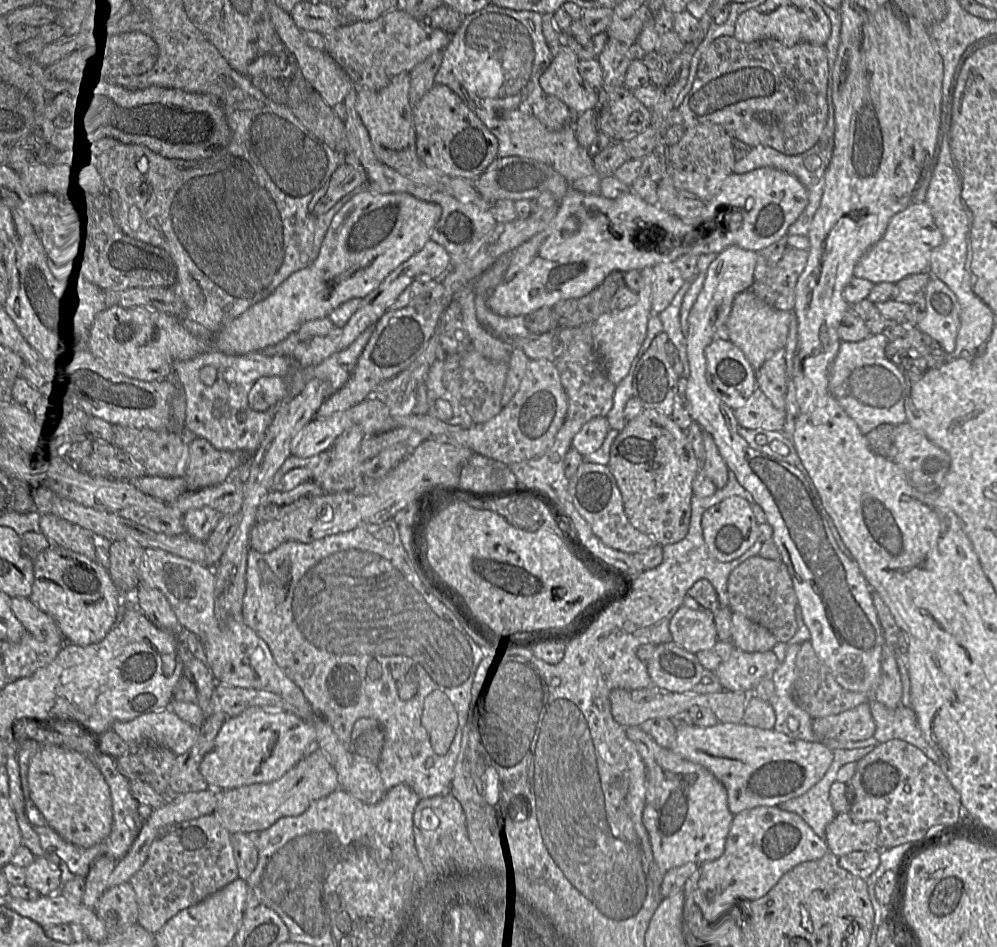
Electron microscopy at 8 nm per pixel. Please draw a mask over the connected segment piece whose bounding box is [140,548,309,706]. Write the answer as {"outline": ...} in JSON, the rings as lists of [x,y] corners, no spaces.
{"outline":[[[162,549],[144,550],[140,566],[140,584],[158,589],[167,598],[182,628],[199,637],[204,646],[206,662],[218,684],[270,691],[296,706],[305,706],[309,702],[301,689],[285,675],[276,663],[268,645],[243,620],[228,628],[221,628],[218,625],[214,614],[215,581],[214,569],[204,564],[190,561]]]}

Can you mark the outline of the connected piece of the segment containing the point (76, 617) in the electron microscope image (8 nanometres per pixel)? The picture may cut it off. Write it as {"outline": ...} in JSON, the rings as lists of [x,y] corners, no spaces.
{"outline":[[[50,545],[40,552],[34,561],[34,582],[30,600],[43,612],[54,619],[66,642],[78,646],[90,646],[101,642],[113,626],[120,606],[120,592],[108,570],[99,562],[69,549]]]}

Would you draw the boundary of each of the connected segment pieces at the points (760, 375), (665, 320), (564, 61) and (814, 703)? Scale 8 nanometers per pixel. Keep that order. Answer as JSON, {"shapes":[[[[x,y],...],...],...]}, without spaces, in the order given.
{"shapes":[[[[785,350],[776,351],[755,373],[757,387],[773,406],[785,411],[787,393],[787,370]]],[[[693,278],[684,281],[684,284],[673,298],[670,305],[658,314],[663,330],[669,338],[669,341],[676,347],[679,353],[680,361],[683,365],[683,374],[681,377],[688,377],[689,364],[686,350],[686,338],[681,330],[680,308],[683,297],[692,284]]],[[[567,45],[554,56],[541,74],[539,84],[545,95],[562,100],[574,117],[596,106],[597,89],[582,77],[579,58]]],[[[809,641],[800,644],[796,656],[796,693],[795,699],[801,708],[813,719],[839,714],[872,699],[873,693],[852,692],[841,687],[829,669],[817,657]]]]}

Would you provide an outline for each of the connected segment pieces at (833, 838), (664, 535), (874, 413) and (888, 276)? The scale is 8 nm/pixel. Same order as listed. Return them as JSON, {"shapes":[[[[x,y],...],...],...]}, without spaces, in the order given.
{"shapes":[[[[840,813],[827,825],[825,842],[829,852],[840,857],[854,851],[878,850],[878,833],[877,822],[855,822],[849,813]]],[[[643,409],[628,421],[610,448],[608,469],[620,490],[625,514],[634,528],[651,537],[656,544],[665,546],[681,541],[687,535],[690,516],[692,484],[701,462],[695,457],[686,431],[679,428],[670,416],[654,409]]],[[[870,334],[859,342],[841,341],[830,367],[828,388],[862,434],[881,424],[906,423],[906,382],[901,370],[885,355],[886,334]]],[[[912,201],[887,223],[882,237],[872,245],[854,267],[854,276],[871,281],[897,283],[903,278],[928,271],[931,252],[943,242],[930,207],[925,202]]]]}

